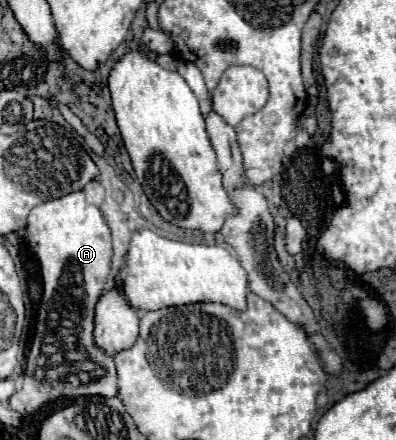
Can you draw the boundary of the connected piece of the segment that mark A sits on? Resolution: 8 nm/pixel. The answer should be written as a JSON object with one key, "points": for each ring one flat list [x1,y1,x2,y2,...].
{"points":[[72,192,32,208,26,236,32,252,40,260,44,288,26,366,30,366,30,370,34,368,34,374,38,372,36,376,40,376,40,370,42,376,56,374,54,388,50,388,50,380,46,380,46,388,44,382,38,380,38,388,42,388,42,406,58,398,116,396,118,378,114,360,108,352,96,348,92,338,94,308,108,282,112,260,110,228,102,212,86,202,84,192]]}

